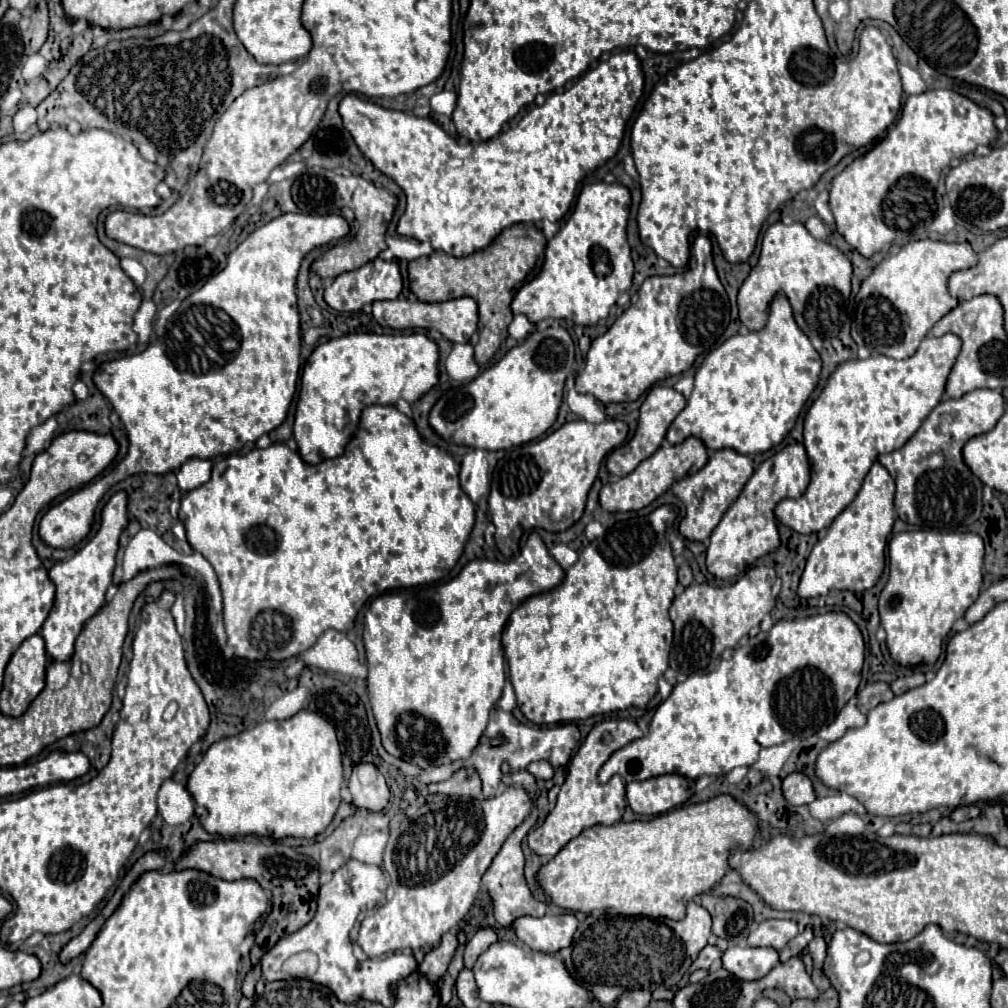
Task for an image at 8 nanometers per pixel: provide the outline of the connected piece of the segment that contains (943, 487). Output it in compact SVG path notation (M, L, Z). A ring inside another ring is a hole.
M974 389L960 399L946 399L930 411L904 447L878 458L895 481L894 507L902 521L920 529L958 531L980 519L982 483L966 467L962 447L968 439L990 431L1002 413L1004 397L996 389Z

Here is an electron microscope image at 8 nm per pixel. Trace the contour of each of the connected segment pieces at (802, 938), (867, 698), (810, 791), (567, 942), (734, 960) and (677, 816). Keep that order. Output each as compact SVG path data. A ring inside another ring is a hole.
M806 927L802 933L798 933L798 935L786 945L786 949L780 951L780 961L788 961L790 957L800 955L800 953L806 949L806 945L810 943L810 939L812 939L812 927Z
M868 683L862 691L858 691L856 701L858 701L858 709L862 713L868 713L878 703L890 701L892 697L894 697L894 693L890 691L890 685L888 683Z
M792 773L782 781L784 797L790 805L808 805L816 799L814 787L804 773Z
M574 913L546 915L546 917L520 917L514 921L514 931L520 941L530 949L542 953L558 953L572 945L574 931L578 929L578 919Z
M728 947L722 955L722 963L736 977L756 981L778 963L778 951L772 947Z
M718 795L704 803L662 813L660 817L654 817L650 821L618 821L614 825L588 827L576 839L572 839L554 859L542 865L536 877L544 897L568 911L592 913L596 909L602 909L614 915L682 919L686 915L688 901L710 891L730 869L728 855L732 847L752 847L752 839L756 833L758 827L754 813L736 803L730 795Z

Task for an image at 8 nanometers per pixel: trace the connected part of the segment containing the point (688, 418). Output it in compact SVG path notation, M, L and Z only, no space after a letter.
M778 295L770 303L768 323L760 331L748 335L734 335L706 355L700 369L696 371L692 395L688 397L688 403L682 409L682 413L668 427L666 441L670 445L676 445L682 443L686 437L698 437L710 451L728 447L742 455L764 453L776 447L784 439L784 435L794 427L796 417L802 411L806 399L816 389L820 371L820 355L816 353L808 337L798 329L788 299L784 295Z

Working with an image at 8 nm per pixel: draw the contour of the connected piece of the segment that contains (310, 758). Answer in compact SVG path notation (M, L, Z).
M300 711L286 721L264 721L252 731L216 741L188 777L186 789L196 803L196 817L212 835L222 837L316 837L332 821L340 805L342 757L334 727L312 711Z

